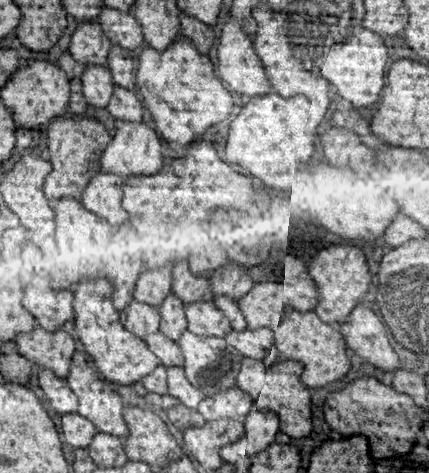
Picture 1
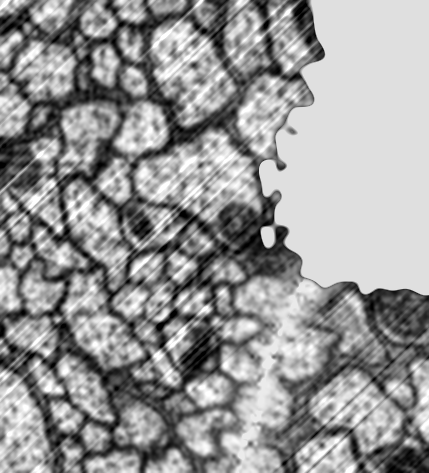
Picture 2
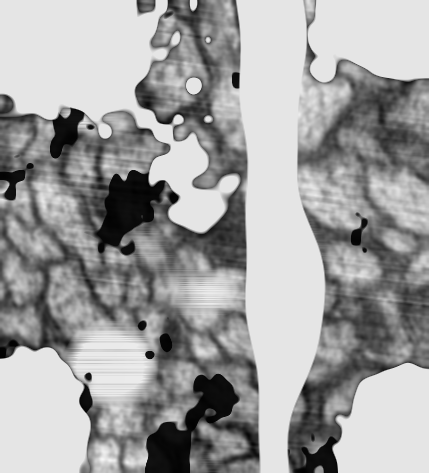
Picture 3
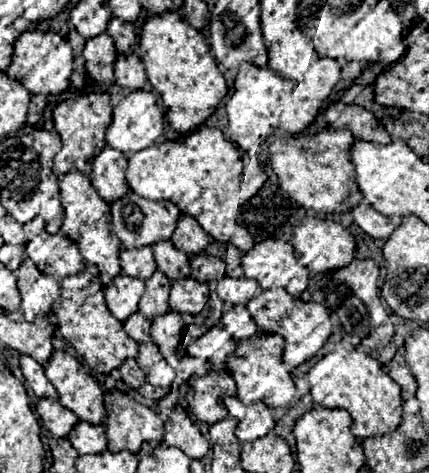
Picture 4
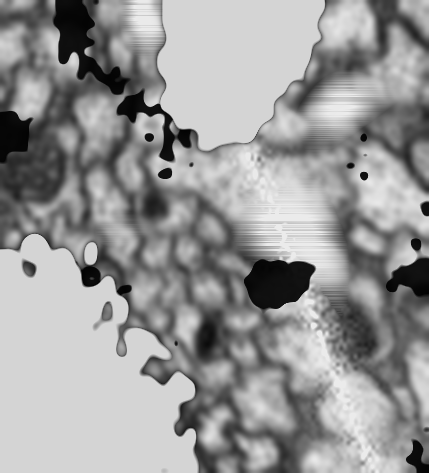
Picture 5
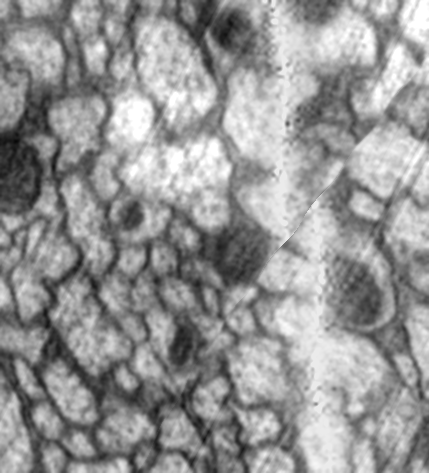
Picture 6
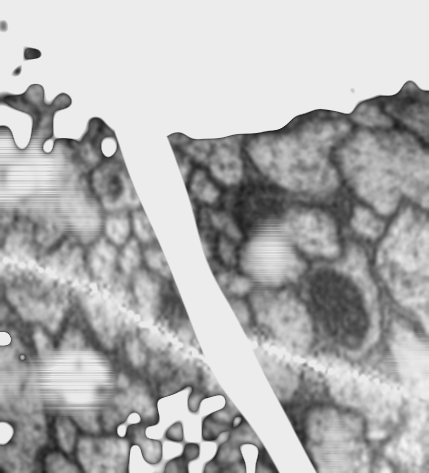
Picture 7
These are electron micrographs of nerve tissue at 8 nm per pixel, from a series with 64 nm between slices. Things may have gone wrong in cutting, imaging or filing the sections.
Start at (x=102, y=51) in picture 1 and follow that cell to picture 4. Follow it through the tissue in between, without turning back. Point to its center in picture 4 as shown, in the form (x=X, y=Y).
(x=92, y=16)

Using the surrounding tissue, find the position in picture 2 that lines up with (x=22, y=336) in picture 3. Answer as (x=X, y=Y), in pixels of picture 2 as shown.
(x=35, y=344)

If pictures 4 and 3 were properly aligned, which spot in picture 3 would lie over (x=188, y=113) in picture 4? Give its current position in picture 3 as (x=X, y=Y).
(x=170, y=97)

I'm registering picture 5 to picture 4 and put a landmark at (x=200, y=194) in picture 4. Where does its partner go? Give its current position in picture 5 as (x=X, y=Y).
(x=223, y=193)

